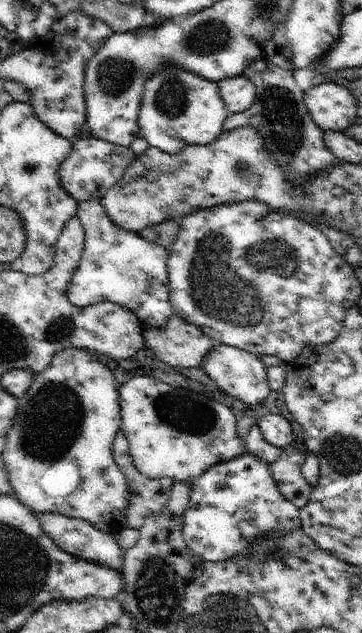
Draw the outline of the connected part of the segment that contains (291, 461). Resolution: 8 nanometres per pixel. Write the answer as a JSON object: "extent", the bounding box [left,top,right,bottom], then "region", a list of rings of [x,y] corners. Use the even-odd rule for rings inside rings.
{"extent":[269,444,313,509],"region":[[[290,444],[284,448],[282,456],[274,464],[269,464],[272,480],[276,482],[276,488],[280,490],[280,494],[299,509],[304,508],[310,500],[313,489],[302,478],[301,473],[301,466],[306,460],[307,453],[308,450],[300,450],[296,444]]]}

